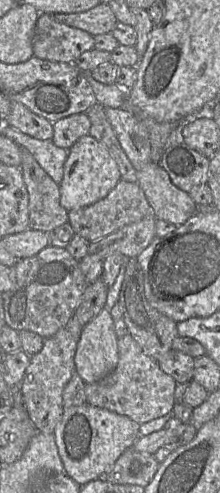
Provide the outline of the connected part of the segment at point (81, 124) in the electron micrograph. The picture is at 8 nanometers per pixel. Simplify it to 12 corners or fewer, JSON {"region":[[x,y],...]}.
{"region":[[86,113],[53,123],[52,142],[69,150],[89,135]]}

